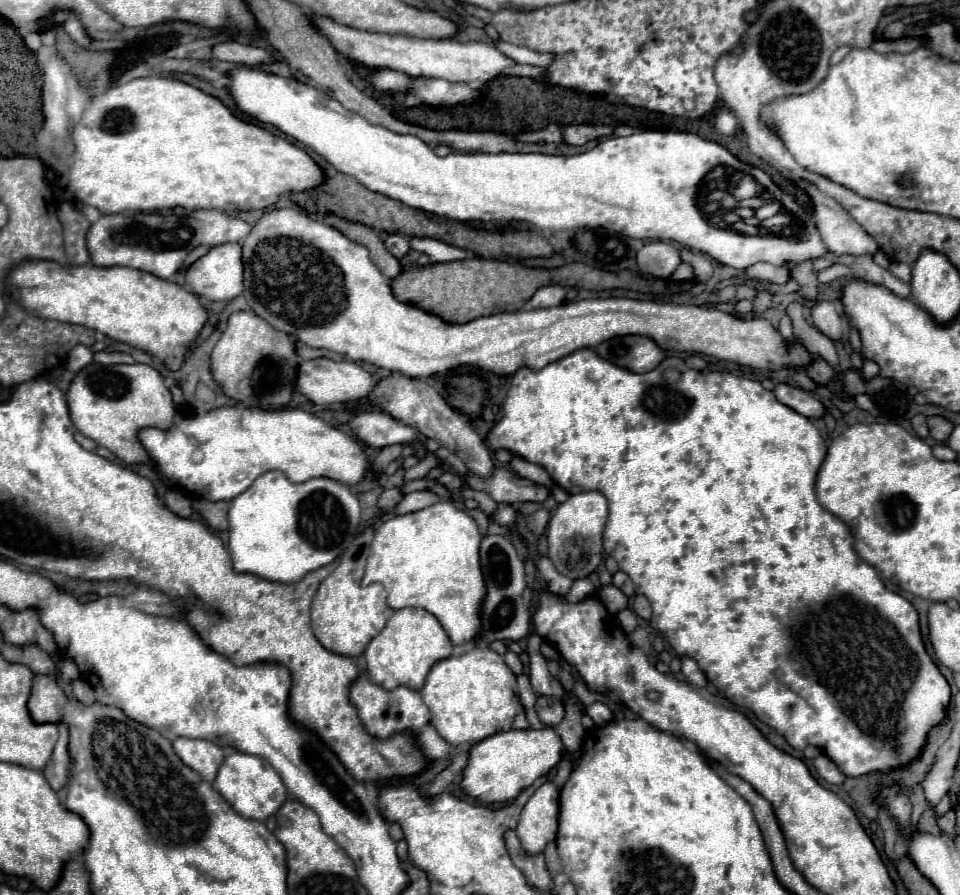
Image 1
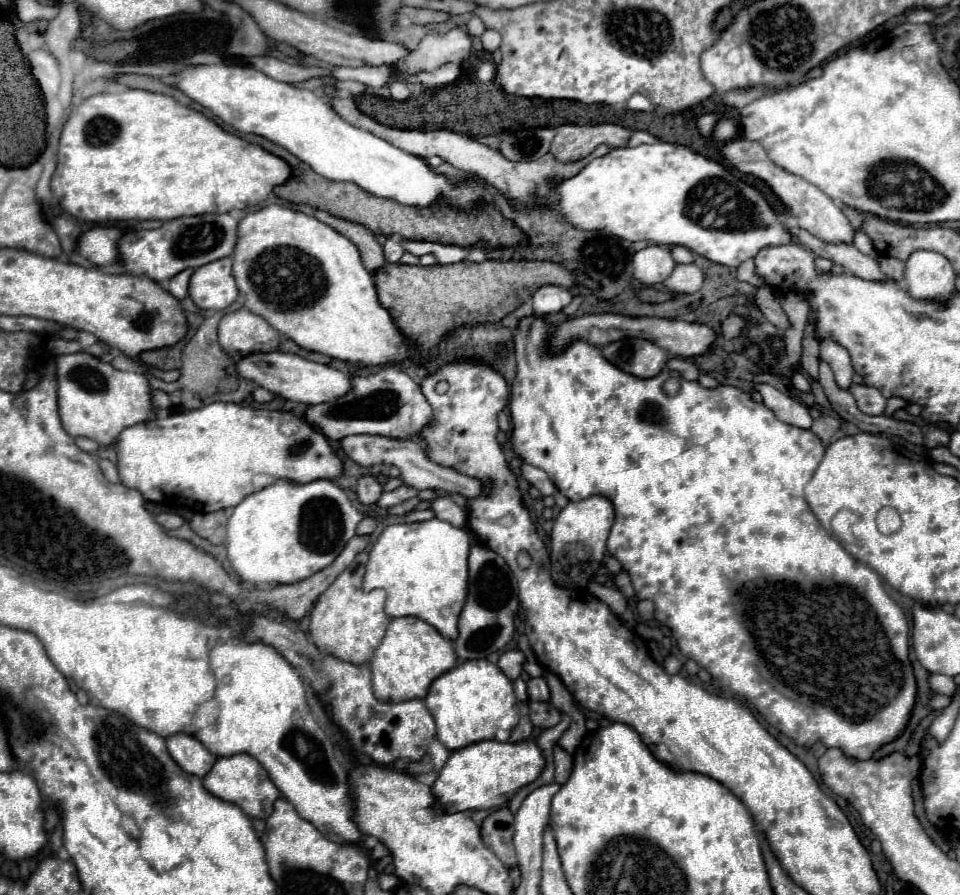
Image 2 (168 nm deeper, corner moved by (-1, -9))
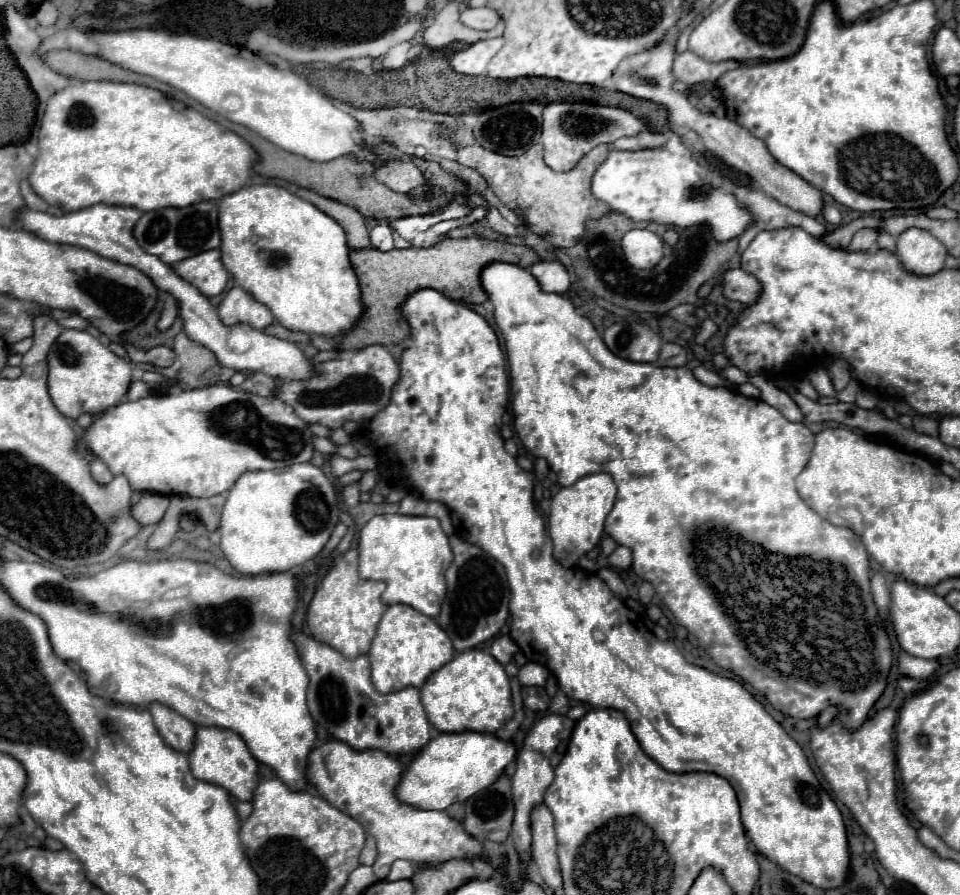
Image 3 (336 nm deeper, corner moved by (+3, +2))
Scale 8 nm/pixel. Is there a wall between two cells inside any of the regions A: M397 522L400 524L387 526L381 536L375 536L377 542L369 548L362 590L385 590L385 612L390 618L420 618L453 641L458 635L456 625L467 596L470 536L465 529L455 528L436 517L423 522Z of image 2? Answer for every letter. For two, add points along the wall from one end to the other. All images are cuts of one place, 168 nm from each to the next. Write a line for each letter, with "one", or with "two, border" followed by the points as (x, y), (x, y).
A: one

